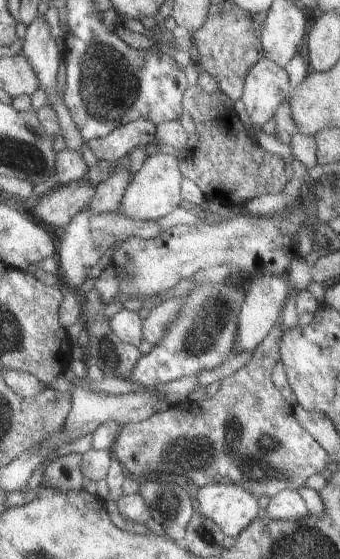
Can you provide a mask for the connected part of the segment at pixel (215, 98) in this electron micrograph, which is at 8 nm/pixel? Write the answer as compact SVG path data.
M198 83L188 86L182 99L182 111L196 125L199 136L197 147L187 151L187 156L180 160L181 175L189 178L204 194L205 201L213 201L213 207L219 203L229 202L238 205L243 210L244 202L256 198L261 194L278 194L287 185L289 179L285 176L285 162L277 154L269 152L259 145L257 135L250 134L243 126L235 107L230 108L221 100L222 91L217 88L213 92L206 92Z

